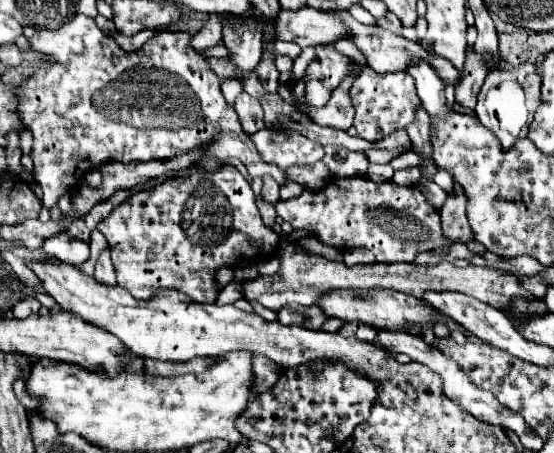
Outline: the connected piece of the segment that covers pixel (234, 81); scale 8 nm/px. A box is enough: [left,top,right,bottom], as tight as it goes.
[222,78,244,106]

